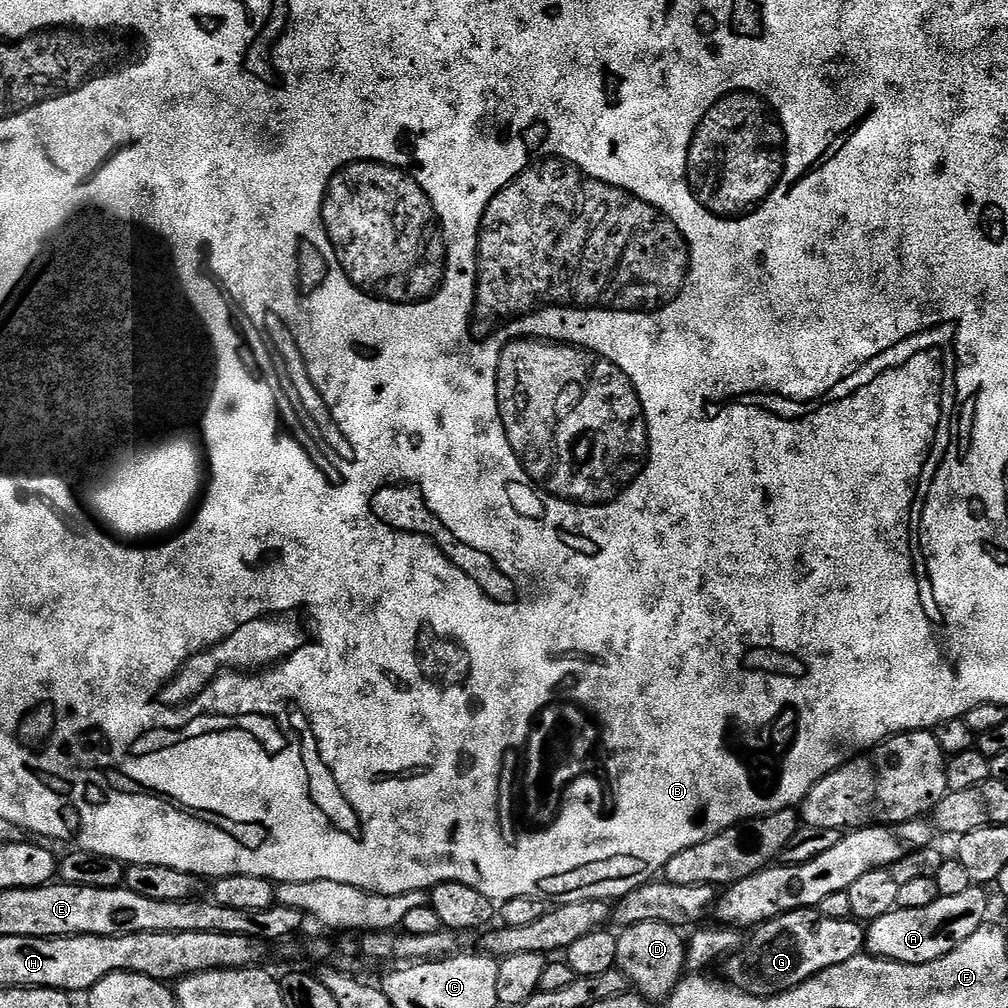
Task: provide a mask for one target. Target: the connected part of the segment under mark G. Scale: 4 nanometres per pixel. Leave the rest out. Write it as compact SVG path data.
M799 908L759 925L742 947L723 961L727 983L751 996L777 996L797 988L827 968L842 966L865 951L865 925L855 918L826 918L814 908Z

